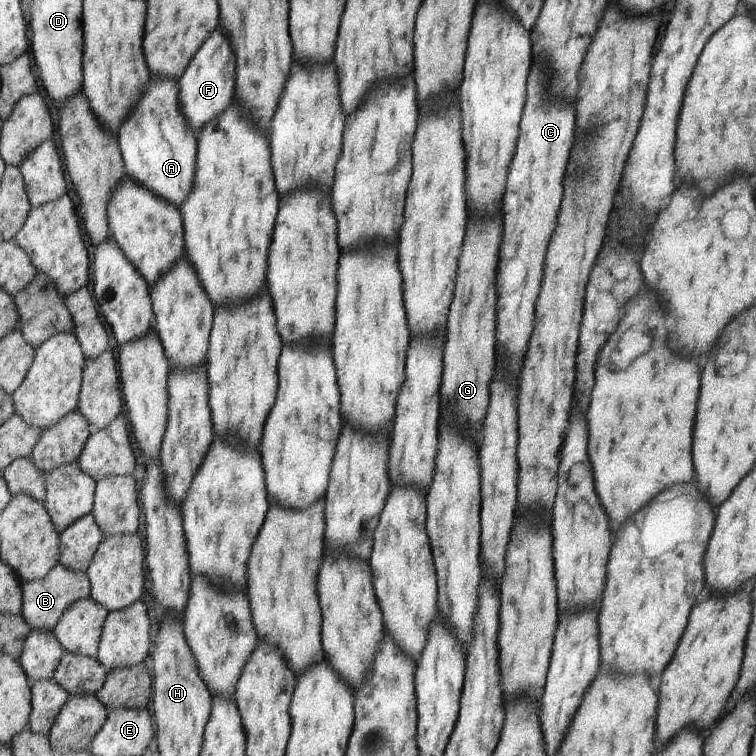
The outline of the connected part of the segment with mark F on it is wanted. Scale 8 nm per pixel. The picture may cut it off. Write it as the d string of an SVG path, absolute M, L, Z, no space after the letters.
M219 27L203 43L187 67L185 74L178 80L181 87L182 114L194 128L196 136L209 120L212 121L223 114L235 102L238 64L233 50L226 31Z

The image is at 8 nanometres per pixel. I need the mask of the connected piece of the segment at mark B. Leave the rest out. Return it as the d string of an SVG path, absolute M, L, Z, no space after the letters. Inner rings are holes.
M59 564L43 580L25 583L23 596L24 607L21 613L32 630L54 631L71 605L77 601L91 598L92 586L88 573L74 571Z

